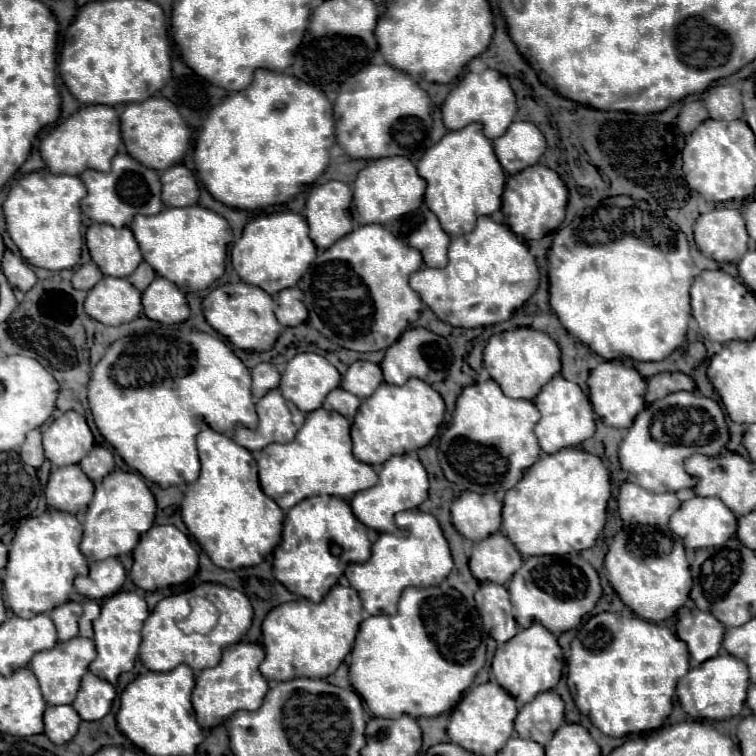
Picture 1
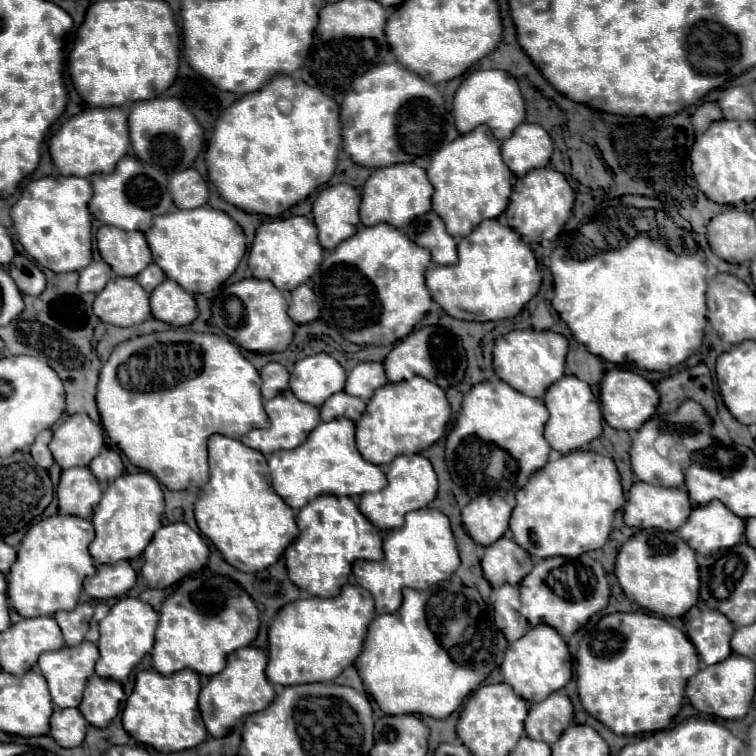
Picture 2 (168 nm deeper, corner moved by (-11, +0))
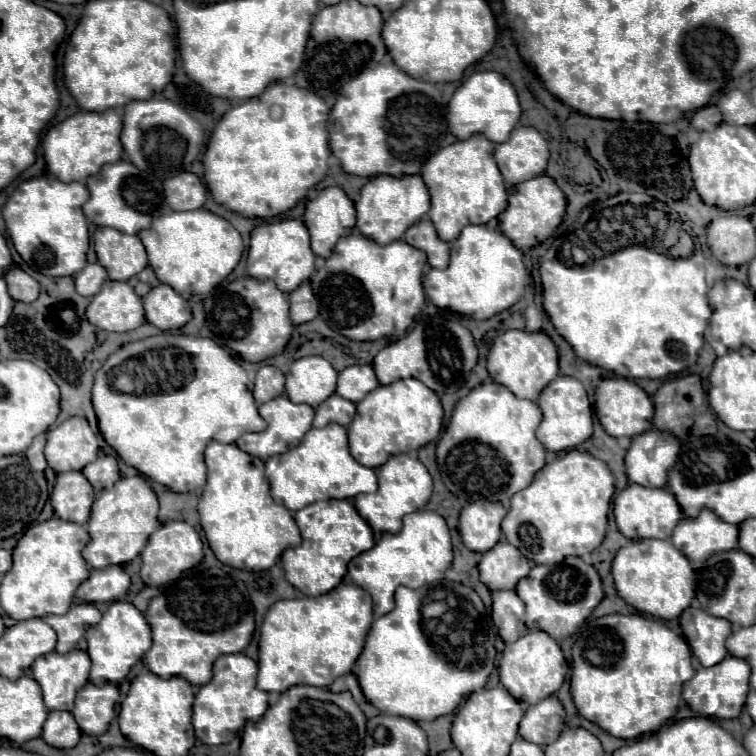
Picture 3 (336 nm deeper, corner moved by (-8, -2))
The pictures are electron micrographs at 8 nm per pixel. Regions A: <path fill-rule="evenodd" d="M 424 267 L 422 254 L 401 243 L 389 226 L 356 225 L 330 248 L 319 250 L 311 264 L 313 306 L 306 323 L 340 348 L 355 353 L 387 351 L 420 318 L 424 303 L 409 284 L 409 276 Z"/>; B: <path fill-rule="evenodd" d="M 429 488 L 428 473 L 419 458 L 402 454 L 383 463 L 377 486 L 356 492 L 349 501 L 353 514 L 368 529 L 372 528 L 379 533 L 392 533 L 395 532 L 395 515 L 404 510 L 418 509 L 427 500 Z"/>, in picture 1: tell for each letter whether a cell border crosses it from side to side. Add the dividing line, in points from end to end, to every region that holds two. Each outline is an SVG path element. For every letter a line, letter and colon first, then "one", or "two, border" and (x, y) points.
A: one
B: one

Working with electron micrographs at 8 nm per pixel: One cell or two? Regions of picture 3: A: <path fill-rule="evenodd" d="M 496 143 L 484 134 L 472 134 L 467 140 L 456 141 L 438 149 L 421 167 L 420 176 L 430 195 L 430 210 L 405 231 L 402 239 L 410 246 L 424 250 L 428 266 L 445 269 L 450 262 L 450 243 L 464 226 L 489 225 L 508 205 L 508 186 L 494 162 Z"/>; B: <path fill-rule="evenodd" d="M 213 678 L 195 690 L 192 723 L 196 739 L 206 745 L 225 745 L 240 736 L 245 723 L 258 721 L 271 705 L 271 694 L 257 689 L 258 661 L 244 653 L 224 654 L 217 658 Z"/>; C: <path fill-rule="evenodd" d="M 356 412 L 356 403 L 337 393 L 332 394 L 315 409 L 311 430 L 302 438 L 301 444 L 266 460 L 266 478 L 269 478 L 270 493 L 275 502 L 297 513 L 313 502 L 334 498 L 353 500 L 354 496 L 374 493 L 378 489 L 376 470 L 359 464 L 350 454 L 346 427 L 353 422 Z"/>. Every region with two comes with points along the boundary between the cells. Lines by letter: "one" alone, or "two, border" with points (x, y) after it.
A: two, border (428, 214), (436, 234), (449, 243)
B: one
C: two, border (312, 427), (322, 427), (329, 422), (340, 423), (345, 427)

